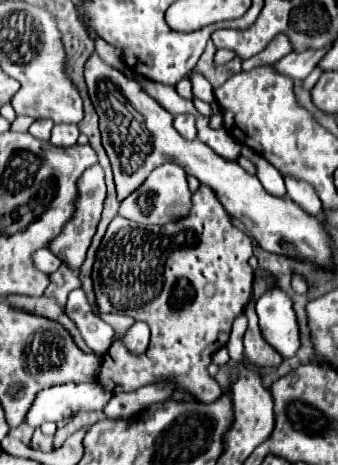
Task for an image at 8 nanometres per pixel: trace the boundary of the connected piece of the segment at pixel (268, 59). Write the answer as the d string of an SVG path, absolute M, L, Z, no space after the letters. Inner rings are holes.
M279 33L261 53L253 55L251 59L243 59L243 71L251 71L251 69L255 69L259 65L271 65L277 59L289 55L291 51L293 51L291 41L287 37L283 37L283 33Z

